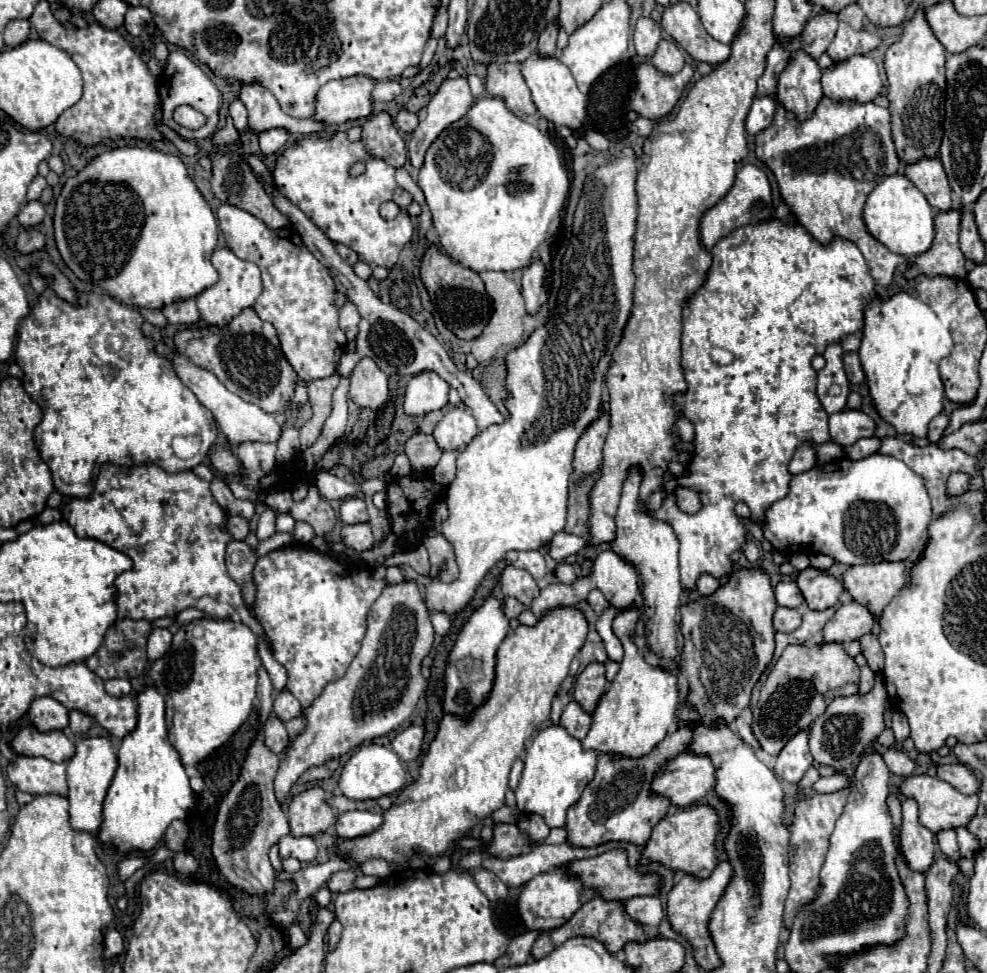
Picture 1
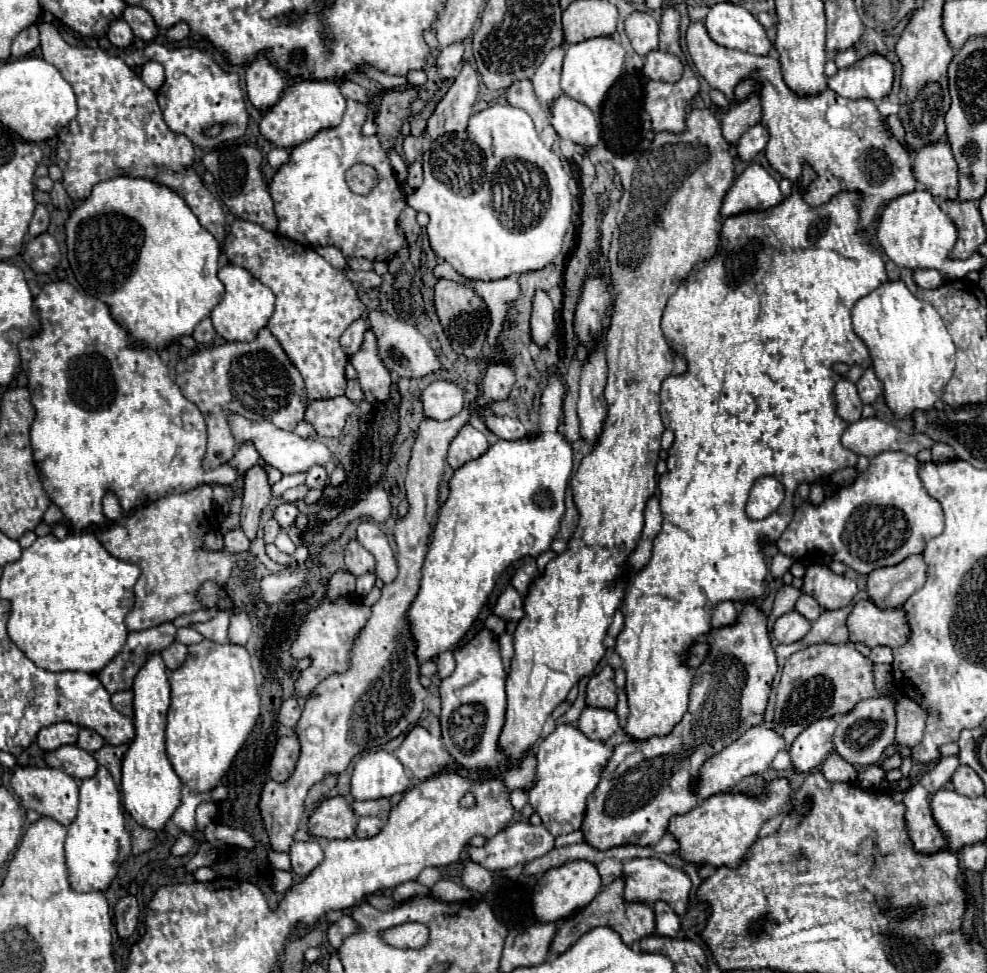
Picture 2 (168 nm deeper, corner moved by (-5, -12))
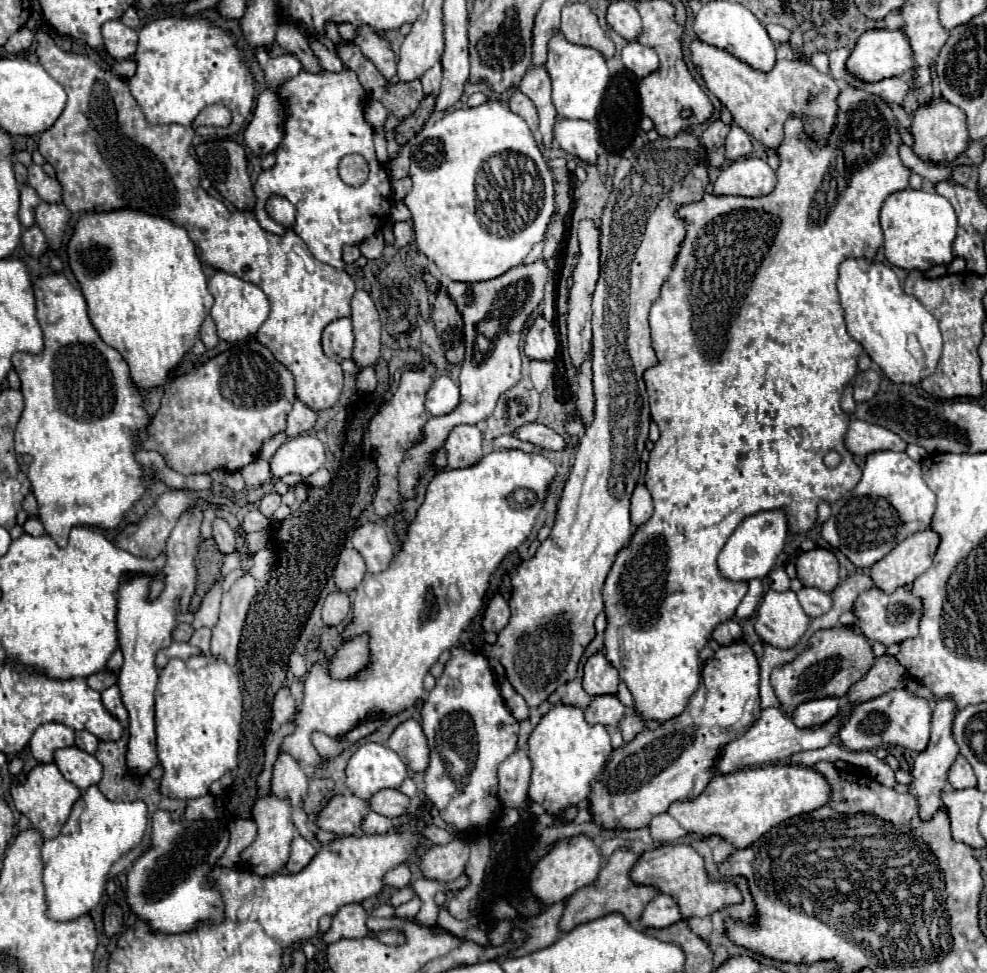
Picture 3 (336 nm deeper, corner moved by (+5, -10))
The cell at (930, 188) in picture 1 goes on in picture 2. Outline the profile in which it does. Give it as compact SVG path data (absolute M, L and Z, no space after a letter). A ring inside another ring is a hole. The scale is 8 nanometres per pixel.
M938 140L938 144L926 144L926 148L914 152L912 158L916 180L934 198L958 198L958 164L954 160L948 140Z

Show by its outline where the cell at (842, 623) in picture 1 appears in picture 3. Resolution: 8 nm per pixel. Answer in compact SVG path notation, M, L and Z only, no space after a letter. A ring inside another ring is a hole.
M870 588L864 594L860 594L860 598L856 598L852 612L858 618L856 622L858 630L870 642L882 642L884 646L900 644L906 638L916 636L918 622L920 622L920 598L916 598L908 588L898 588L892 594L884 594L878 588ZM888 606L890 606L890 616L888 616Z

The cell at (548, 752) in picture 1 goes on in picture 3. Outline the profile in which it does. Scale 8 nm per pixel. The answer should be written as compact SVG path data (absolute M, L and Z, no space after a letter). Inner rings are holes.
M554 706L528 738L528 756L532 760L532 782L528 796L546 808L548 814L558 816L570 806L586 800L590 782L604 768L608 754L612 754L610 734L604 726L590 726L584 720L584 710L574 706Z

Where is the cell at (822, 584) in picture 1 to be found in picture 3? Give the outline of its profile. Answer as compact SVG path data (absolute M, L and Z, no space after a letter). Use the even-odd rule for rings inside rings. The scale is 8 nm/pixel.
M814 548L810 552L802 552L796 560L796 572L798 580L804 586L818 588L826 594L830 594L840 582L838 560L826 548Z

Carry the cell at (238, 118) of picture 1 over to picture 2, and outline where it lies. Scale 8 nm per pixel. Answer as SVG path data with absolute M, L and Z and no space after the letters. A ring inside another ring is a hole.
M296 80L282 90L280 100L264 112L260 122L260 134L280 146L280 148L294 148L306 140L310 140L316 132L324 128L338 126L344 114L344 96L340 94L338 86L332 82L318 82L318 80Z

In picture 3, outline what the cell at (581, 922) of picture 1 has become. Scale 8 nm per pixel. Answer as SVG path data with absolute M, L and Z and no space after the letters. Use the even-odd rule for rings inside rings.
M616 850L608 858L608 864L600 870L596 882L590 884L590 886L580 888L576 894L572 894L566 900L566 908L564 908L564 914L560 918L560 926L558 928L562 932L570 932L574 926L578 926L582 922L590 922L590 920L596 920L596 918L600 918L604 914L612 914L612 912L622 914L628 922L636 922L642 916L644 906L658 894L650 886L636 886L636 884L630 882L628 872L630 872L630 868L634 866L636 860L638 860L638 854L628 852L628 850Z

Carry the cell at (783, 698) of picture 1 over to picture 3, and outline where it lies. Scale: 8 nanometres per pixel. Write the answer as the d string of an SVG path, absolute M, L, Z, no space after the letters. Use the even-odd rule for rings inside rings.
M828 628L812 634L808 640L808 648L800 652L792 662L774 668L770 682L784 714L792 716L792 712L802 702L846 696L852 684L856 684L860 678L868 674L872 664L874 664L874 654L872 654L870 642L860 632L852 628L850 630Z

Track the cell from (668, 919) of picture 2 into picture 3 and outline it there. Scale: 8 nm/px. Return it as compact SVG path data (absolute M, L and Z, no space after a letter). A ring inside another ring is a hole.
M658 894L642 912L640 924L644 928L668 928L680 920L680 912L672 896Z

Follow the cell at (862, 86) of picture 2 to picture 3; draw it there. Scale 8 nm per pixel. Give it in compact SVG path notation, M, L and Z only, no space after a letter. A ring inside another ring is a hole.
M868 30L856 42L856 48L846 60L846 70L862 82L880 82L884 78L900 76L912 68L912 50L902 30Z

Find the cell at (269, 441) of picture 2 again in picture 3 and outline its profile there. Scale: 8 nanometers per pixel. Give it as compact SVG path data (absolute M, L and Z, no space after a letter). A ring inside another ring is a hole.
M302 434L290 438L276 450L270 458L270 472L274 478L282 478L286 474L310 476L324 464L324 458L324 444L316 436Z

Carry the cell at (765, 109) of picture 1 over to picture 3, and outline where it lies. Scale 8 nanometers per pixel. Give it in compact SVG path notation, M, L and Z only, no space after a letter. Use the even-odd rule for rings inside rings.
M732 126L730 134L726 136L726 158L728 160L738 160L738 158L750 154L750 150L752 150L750 136L742 128Z

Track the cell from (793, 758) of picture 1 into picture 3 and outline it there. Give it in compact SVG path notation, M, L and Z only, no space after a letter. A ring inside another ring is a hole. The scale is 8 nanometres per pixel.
M822 698L816 702L804 702L794 710L792 720L800 728L816 728L828 724L838 714L838 698Z

